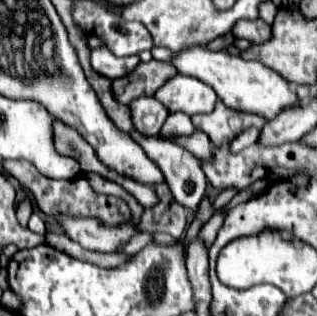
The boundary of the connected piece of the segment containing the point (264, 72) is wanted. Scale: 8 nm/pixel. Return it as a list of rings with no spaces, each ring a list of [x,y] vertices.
[[[194,45],[178,51],[170,63],[178,69],[178,73],[192,75],[210,85],[216,95],[232,109],[258,113],[266,119],[274,119],[280,109],[298,103],[290,83],[278,77],[278,73],[272,73],[272,69],[258,61],[244,61],[242,57],[232,57],[228,51],[210,51],[206,45]]]

